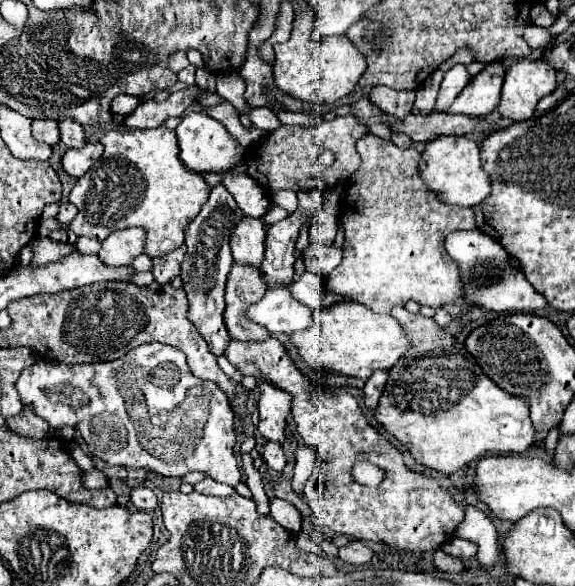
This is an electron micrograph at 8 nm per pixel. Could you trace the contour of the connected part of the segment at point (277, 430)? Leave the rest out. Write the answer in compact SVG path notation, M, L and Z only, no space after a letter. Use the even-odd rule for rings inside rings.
M257 381L261 389L259 399L259 433L267 441L285 441L285 417L291 413L291 397L285 391L277 391L271 383Z

